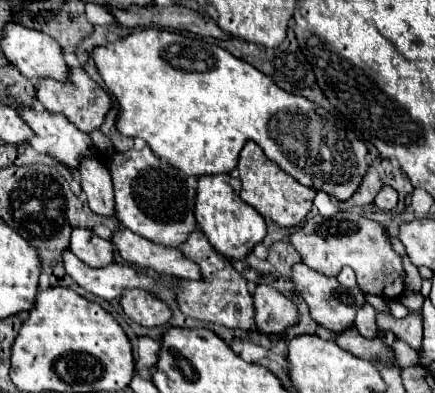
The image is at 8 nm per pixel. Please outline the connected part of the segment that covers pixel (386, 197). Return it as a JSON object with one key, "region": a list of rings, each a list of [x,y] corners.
{"region":[[[383,185],[381,191],[375,197],[375,205],[379,209],[383,209],[383,211],[391,211],[397,205],[397,193],[395,193],[395,189],[389,187],[389,185]]]}

